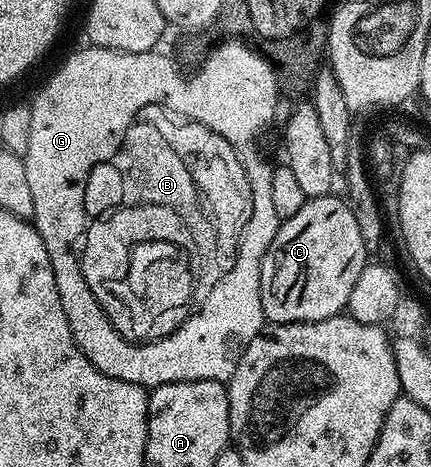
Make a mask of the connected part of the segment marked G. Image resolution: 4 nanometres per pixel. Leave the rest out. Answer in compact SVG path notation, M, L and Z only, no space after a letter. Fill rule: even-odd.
M231 40L221 42L215 47L204 59L202 65L193 73L192 79L183 78L181 67L177 65L171 57L160 56L153 52L146 54L127 54L121 50L111 50L110 48L102 48L101 46L85 45L85 50L80 50L77 54L72 54L56 71L52 74L52 79L41 88L36 94L36 99L30 102L32 111L30 112L30 148L26 148L23 154L23 160L26 164L26 177L30 183L30 193L34 195L34 212L32 213L31 221L36 227L38 236L42 236L42 244L46 244L46 256L50 256L50 268L54 268L54 284L58 288L58 300L62 300L62 312L66 312L66 324L70 324L70 332L74 336L74 340L78 344L78 348L86 356L86 360L90 360L90 364L94 364L94 368L98 368L106 376L110 376L114 380L126 380L130 384L138 384L145 388L155 388L162 384L170 384L171 382L193 382L194 380L214 380L215 382L227 383L231 378L238 355L244 351L250 340L254 340L254 336L258 336L261 330L265 329L266 319L264 309L262 308L262 260L266 260L266 252L270 248L270 244L274 244L274 236L280 227L281 218L278 212L274 212L274 203L272 197L272 189L270 188L270 176L272 175L274 166L267 157L260 154L256 142L260 134L267 131L273 125L275 116L275 106L278 99L278 77L277 71L271 61L263 53L257 52L251 45L245 44L240 40ZM150 106L168 107L170 109L184 111L184 114L191 115L191 118L199 119L201 123L206 124L206 128L210 128L214 132L218 132L218 136L226 136L232 141L232 145L236 146L236 150L240 153L240 158L243 159L244 166L247 167L248 176L251 178L253 186L253 198L255 198L254 216L251 218L248 230L245 231L243 242L240 242L239 259L233 264L230 272L226 272L212 284L210 292L199 303L204 309L204 315L192 318L192 322L186 322L177 328L170 336L165 338L157 338L155 342L146 342L143 344L133 344L126 338L121 338L120 333L112 325L112 321L106 316L104 309L98 304L96 294L90 292L90 284L86 284L86 280L82 276L82 264L80 263L80 252L82 243L86 233L86 227L89 225L90 218L83 214L83 198L82 192L85 191L86 180L89 174L97 169L99 162L111 163L116 155L120 152L120 145L124 143L126 132L130 128L130 120L134 116L141 114L141 111L147 110Z

